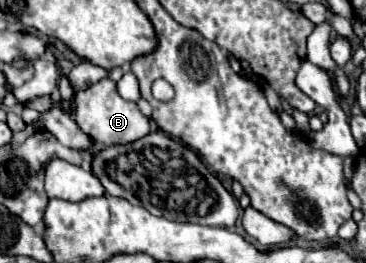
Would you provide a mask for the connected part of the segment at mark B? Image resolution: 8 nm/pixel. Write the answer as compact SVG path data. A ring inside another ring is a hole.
M107 78L99 80L89 90L77 92L75 94L75 102L77 102L77 110L73 112L75 122L79 124L79 128L87 136L91 136L101 146L129 144L129 142L135 142L137 138L143 138L151 130L149 128L149 120L141 114L137 104L129 102L129 100L123 100L117 94L117 90L115 90L115 82L111 82Z

